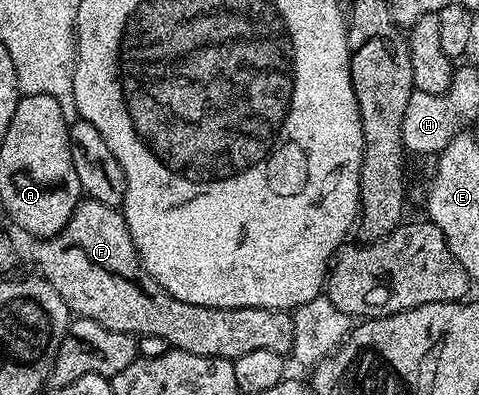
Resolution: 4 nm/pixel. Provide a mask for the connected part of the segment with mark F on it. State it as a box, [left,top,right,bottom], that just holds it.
[35,199,294,359]

